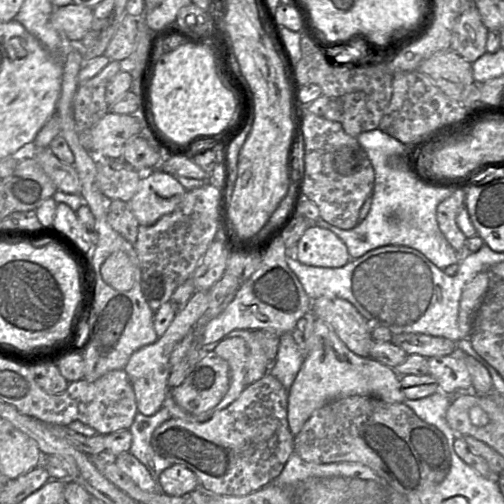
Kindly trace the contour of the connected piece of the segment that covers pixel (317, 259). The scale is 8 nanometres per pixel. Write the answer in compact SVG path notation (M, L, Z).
M320 226L308 227L295 247L296 259L306 265L342 267L350 261L345 243L332 231Z

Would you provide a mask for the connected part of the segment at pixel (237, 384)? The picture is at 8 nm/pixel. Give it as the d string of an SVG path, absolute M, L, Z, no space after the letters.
M235 336L223 339L215 347L214 352L229 364L230 384L227 393L220 403L211 409L211 412L213 412L212 416L229 406L247 387L244 378L248 348L246 341L242 337Z

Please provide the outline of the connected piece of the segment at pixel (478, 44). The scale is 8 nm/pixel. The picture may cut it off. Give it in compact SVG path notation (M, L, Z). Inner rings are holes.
M476 6L464 8L453 26L450 50L473 63L486 53L487 34Z

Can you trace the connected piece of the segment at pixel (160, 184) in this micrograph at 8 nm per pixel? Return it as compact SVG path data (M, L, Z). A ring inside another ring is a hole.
M154 169L142 173L138 189L128 203L139 225L151 226L162 216L171 213L182 201L186 192L187 190L175 176L160 169Z

